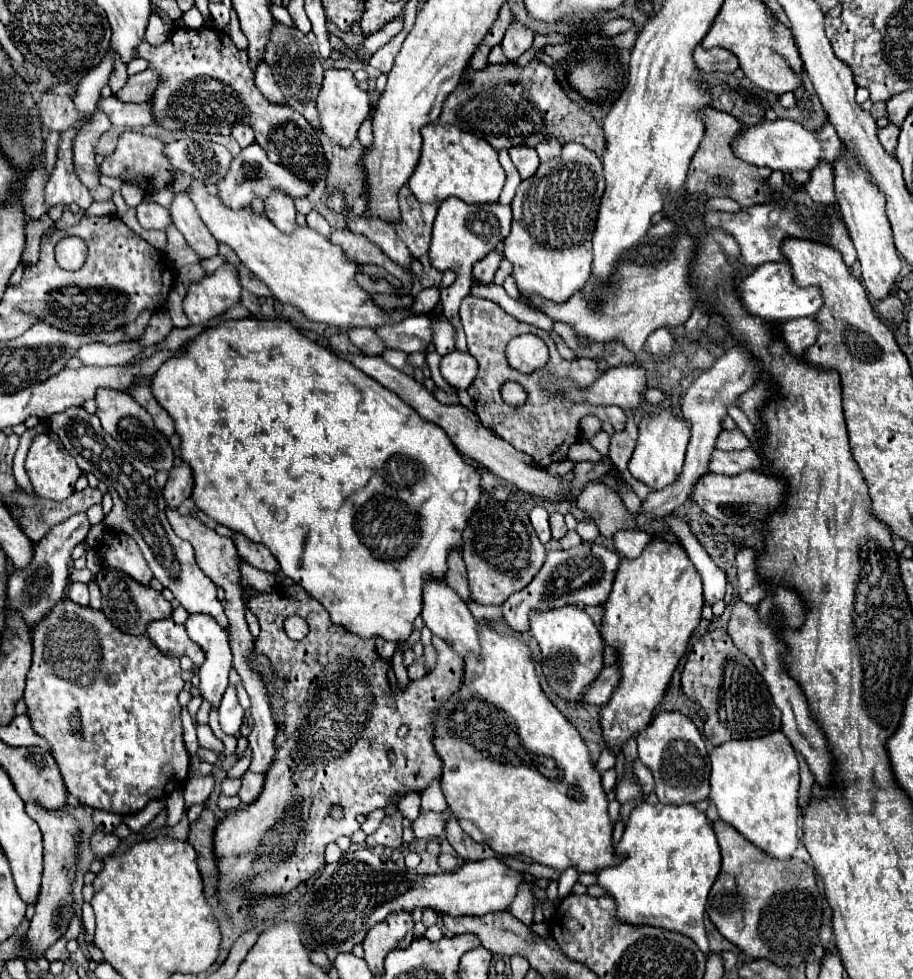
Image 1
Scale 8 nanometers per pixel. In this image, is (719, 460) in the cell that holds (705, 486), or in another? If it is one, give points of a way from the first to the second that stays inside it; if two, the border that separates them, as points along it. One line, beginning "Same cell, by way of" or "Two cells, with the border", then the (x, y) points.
Two cells, with the border (709, 470), (713, 471), (714, 473), (721, 473), (724, 475), (738, 475), (738, 473), (749, 470), (756, 470), (759, 472), (762, 471)

